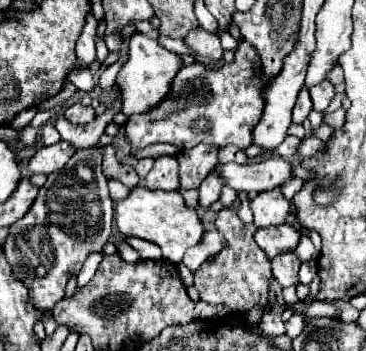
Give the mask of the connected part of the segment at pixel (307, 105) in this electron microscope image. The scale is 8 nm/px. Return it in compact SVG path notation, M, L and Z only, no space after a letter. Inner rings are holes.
M302 88L300 96L298 96L298 100L296 100L296 106L294 106L294 110L292 110L292 122L296 122L296 124L302 124L302 122L308 118L310 110L312 110L310 92L308 92L306 88Z

